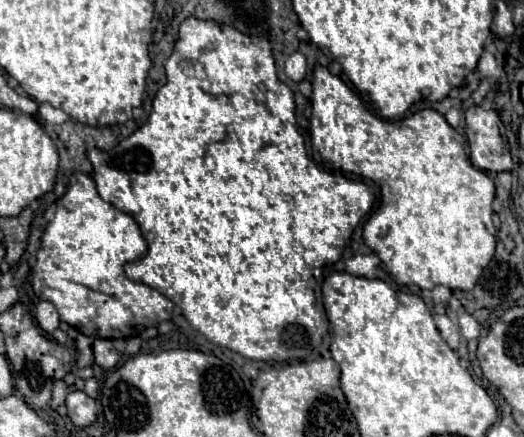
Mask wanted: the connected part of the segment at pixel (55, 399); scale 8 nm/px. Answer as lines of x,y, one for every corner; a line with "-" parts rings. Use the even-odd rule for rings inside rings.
56,380
56,382
54,382
54,390
52,390
52,402
50,402
50,408
56,410
60,404
64,404
66,394
68,394
66,384
64,384
62,380

